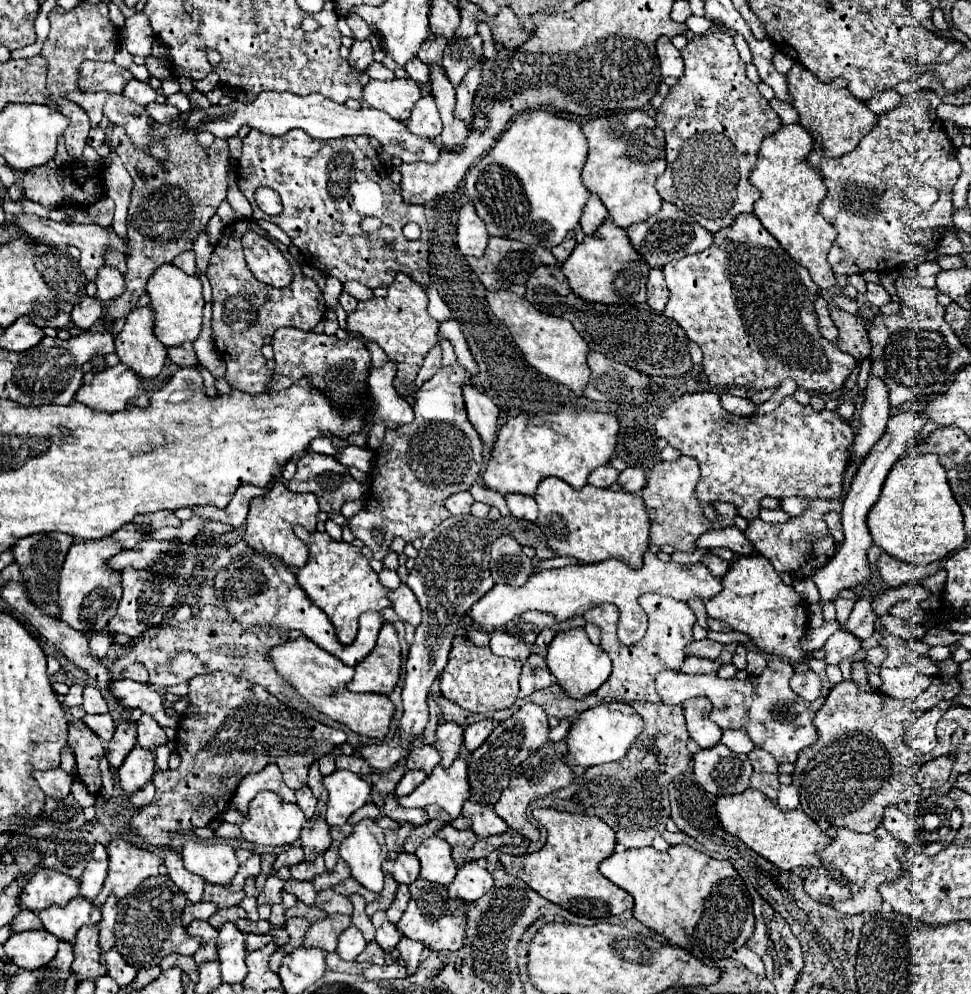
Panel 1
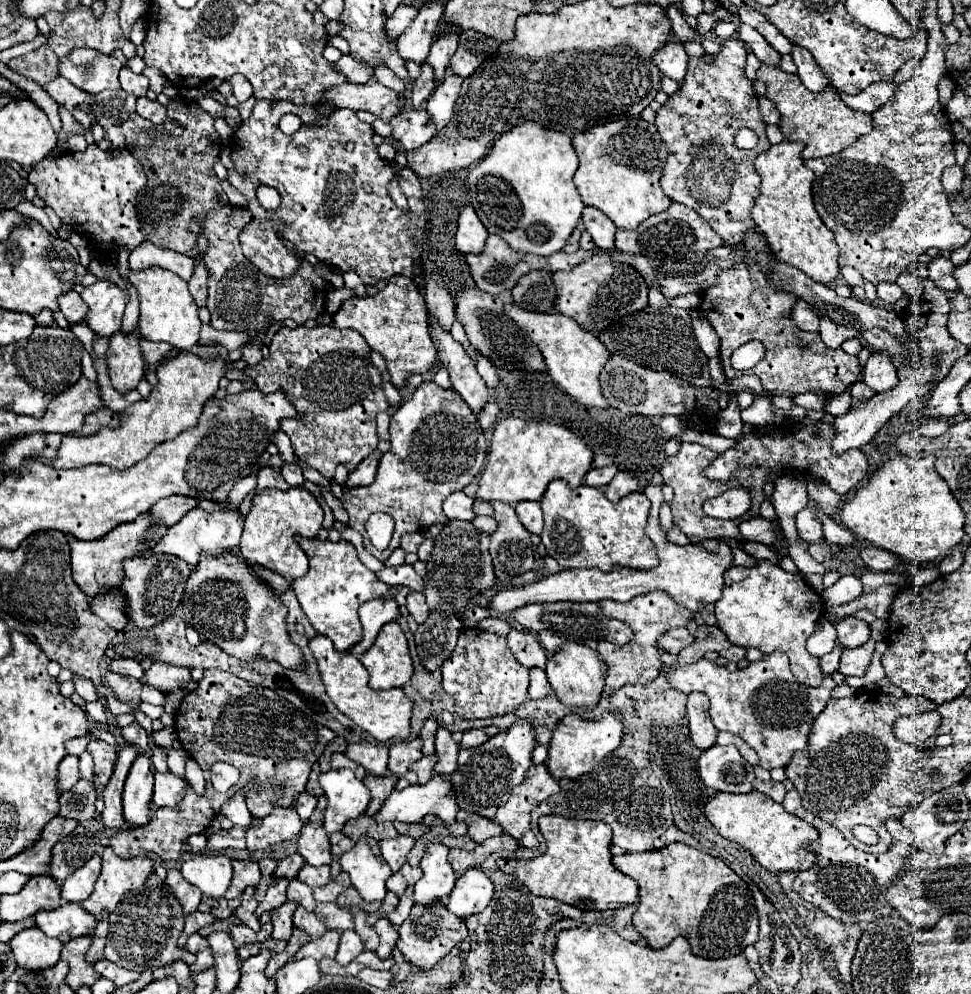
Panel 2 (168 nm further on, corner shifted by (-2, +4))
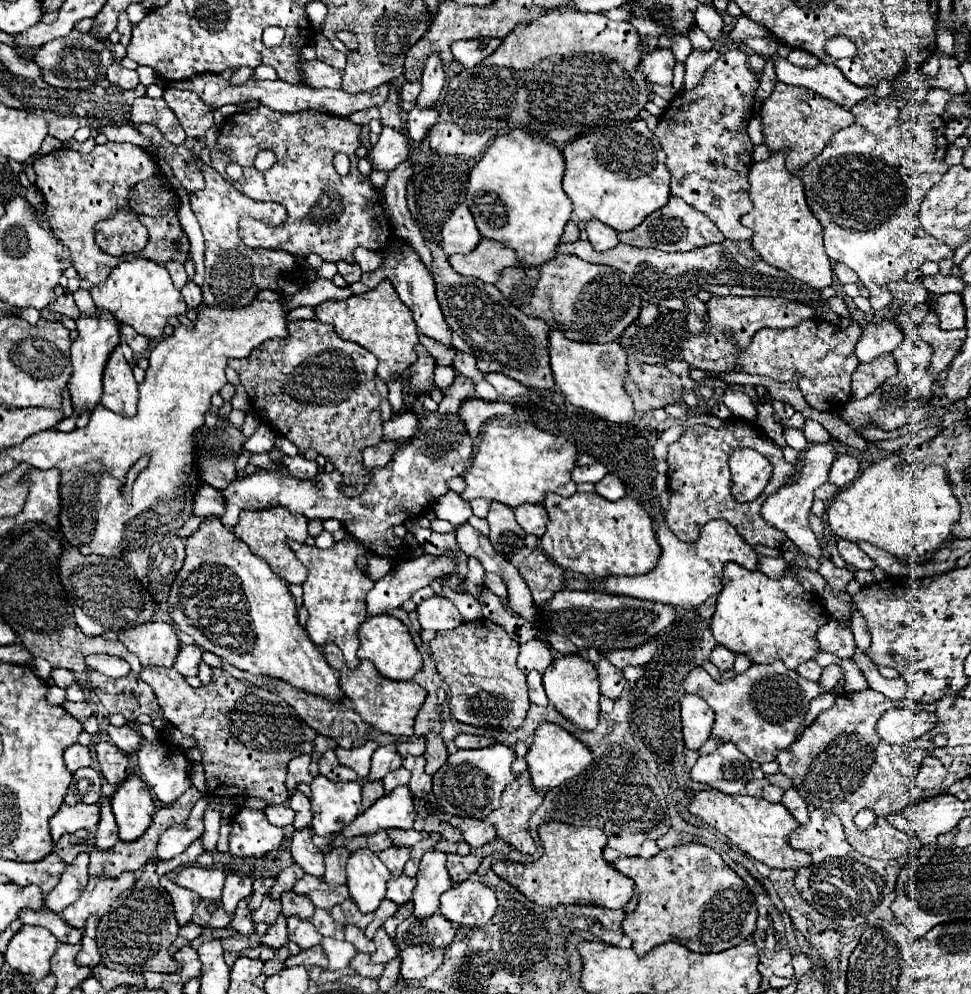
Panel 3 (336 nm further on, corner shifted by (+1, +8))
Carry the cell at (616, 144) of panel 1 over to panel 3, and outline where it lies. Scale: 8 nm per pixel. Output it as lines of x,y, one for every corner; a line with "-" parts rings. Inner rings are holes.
645,120
621,122
567,142
563,148
567,172
563,190
575,206
575,218
601,220
617,232
633,230
645,216
663,208
669,200
669,172
665,152

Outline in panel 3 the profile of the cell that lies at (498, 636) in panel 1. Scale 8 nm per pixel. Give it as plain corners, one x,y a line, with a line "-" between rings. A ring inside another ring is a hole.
529,640
525,644
521,644
519,648
519,668
527,674
529,670
537,670
543,672
549,664
553,662
553,654
549,650
549,646
541,640

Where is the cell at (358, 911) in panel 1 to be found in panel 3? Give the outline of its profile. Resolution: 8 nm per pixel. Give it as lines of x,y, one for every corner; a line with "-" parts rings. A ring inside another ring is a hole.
347,926
345,928
345,940
351,942
357,948
357,952
367,952
367,954
373,954
375,952
375,944
363,934
361,928

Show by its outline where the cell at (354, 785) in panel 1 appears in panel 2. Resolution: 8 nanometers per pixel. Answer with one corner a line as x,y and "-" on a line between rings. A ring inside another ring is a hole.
346,768
320,774
320,786
324,788
324,796
328,798
324,812
324,830
328,834
340,832
344,824
358,818
370,802
370,792
364,782

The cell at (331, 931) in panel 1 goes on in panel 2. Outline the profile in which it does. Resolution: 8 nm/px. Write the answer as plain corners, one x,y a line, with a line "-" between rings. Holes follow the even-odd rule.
326,932
326,936
302,946
294,958
296,960
300,960
300,958
316,958
316,960
334,958
336,950
338,950
338,940
340,940
340,932

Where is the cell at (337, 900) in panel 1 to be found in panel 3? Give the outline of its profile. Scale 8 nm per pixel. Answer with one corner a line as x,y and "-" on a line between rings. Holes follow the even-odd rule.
317,908
311,922
315,924
315,928
321,936
331,936
335,940
343,940
343,926
335,924
335,920
331,920
331,914
327,910

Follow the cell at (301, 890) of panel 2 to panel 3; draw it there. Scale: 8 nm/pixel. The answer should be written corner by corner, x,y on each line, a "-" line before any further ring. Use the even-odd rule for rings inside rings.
291,890
291,892
283,892
281,902
283,902
283,910
281,910
283,916
299,916
299,918
313,916
315,906
311,904
309,896
303,896
303,894
297,894

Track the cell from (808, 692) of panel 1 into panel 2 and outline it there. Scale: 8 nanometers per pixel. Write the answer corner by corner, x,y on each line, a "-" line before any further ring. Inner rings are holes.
762,560
754,568
732,566
726,570
722,598
716,602
714,614
718,628
732,644
758,648
762,654
780,650
790,658
790,668
802,684
818,686
822,684
818,658
808,654
806,640
822,618
822,608
822,598
806,584
802,574
788,574
780,566

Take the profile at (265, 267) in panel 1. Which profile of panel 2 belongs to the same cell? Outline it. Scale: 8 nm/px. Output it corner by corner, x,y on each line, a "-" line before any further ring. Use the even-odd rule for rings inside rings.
256,100
250,118
234,130
230,144
234,170
228,172
228,182
246,198
250,212
254,212
258,220
272,222
248,224
240,232
244,256
272,278
294,272
304,254
314,254
324,264
332,264
342,272
356,270
364,284
378,284
396,274
412,276
412,262
420,258
426,226
426,208
422,188
418,192
418,176
408,166
396,174
394,168
378,156
372,144
372,126
360,121
352,110
334,110
330,116
312,112
312,122
320,118
320,126
302,124
296,134
282,136
278,128
280,118
296,110
302,108
282,100
-
348,142
354,144
354,150
346,150
-
240,170
250,176
240,178
-
392,178
398,178
408,198
408,212
400,210
386,192
386,184
-
364,184
372,186
370,194
362,190
-
258,186
276,188
282,204
272,212
264,210
256,198
-
284,240
294,246
294,252
284,246

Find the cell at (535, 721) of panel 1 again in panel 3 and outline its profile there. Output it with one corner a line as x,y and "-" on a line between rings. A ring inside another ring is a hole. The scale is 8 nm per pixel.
493,744
479,750
457,750
433,776
433,794
447,814
483,820
489,812
501,806
503,790
515,780
515,774
511,770
513,762
515,750
507,744

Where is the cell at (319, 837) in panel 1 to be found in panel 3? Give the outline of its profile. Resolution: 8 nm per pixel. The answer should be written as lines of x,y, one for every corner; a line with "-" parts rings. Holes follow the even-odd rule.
303,828
303,830
295,830
293,838
291,838
291,854
293,860
307,872
313,876
323,876
325,874
325,862
323,862
323,852
311,842
313,830
311,828

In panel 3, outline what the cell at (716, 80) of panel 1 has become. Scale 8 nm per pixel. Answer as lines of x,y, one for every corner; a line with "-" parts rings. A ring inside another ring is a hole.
739,48
721,52
693,90
677,92
655,128
655,136
667,154
671,194
709,216
725,238
731,240
751,240
751,230
741,224
741,216
751,210
747,174
755,146
745,128
753,116
757,86
755,72
747,68
745,52

